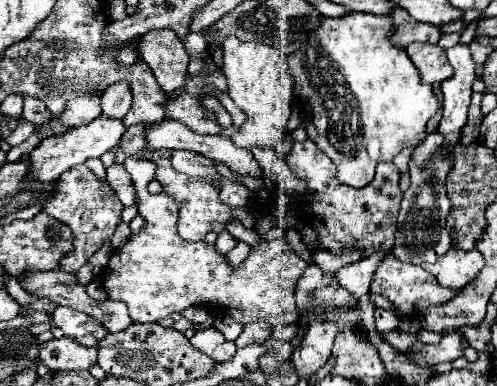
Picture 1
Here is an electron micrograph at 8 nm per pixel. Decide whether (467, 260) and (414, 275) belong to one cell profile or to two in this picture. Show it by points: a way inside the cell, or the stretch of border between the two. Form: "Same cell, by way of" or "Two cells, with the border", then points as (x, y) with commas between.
Two cells, with the border (421, 263), (423, 269), (426, 269), (429, 273), (432, 273), (432, 276), (435, 276), (435, 279), (439, 282), (439, 285), (459, 291)

